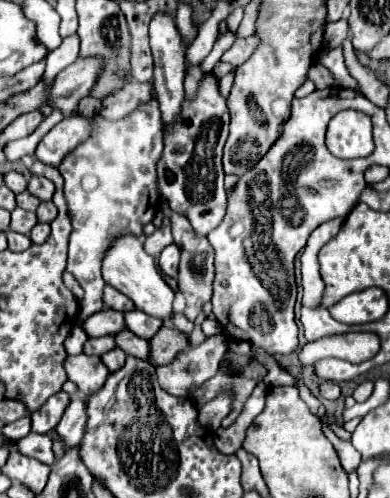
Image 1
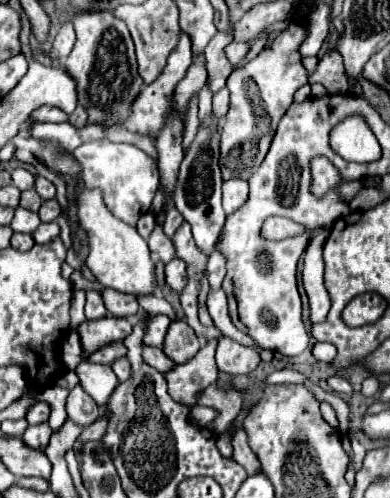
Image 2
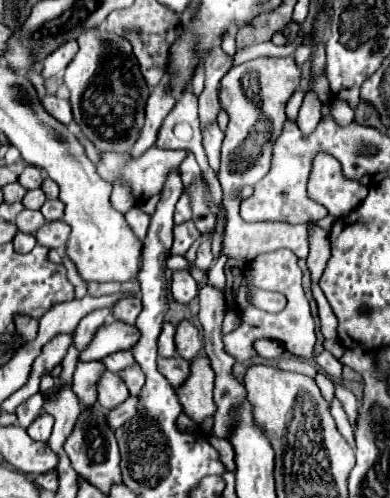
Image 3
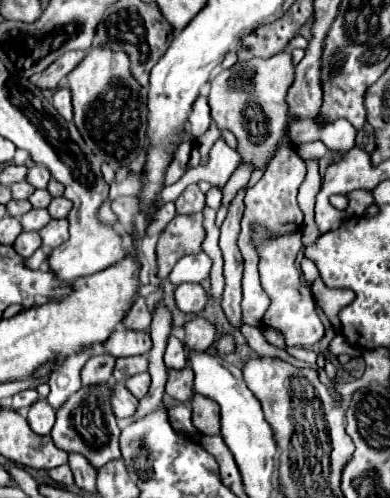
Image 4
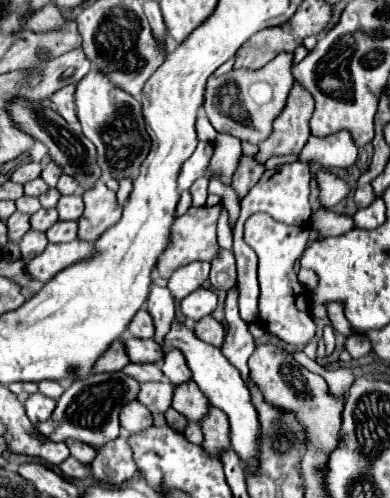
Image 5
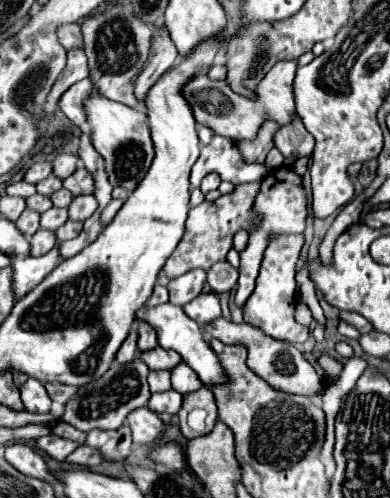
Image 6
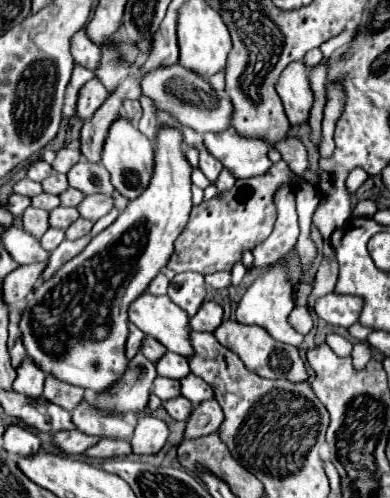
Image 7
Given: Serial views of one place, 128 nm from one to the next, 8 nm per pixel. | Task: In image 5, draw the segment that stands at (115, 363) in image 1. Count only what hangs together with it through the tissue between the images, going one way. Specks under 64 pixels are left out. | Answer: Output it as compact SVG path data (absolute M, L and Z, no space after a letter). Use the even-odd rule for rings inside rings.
M168 380L166 382L148 382L148 384L142 384L138 400L152 414L158 414L158 412L164 414L172 404L172 394L174 394L174 386L168 384Z

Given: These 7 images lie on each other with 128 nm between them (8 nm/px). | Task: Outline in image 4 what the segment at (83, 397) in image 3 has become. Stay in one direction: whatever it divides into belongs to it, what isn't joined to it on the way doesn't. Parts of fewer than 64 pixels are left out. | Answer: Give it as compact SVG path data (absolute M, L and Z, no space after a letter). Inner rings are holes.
M94 354L82 368L82 384L102 384L104 380L112 380L116 358L110 354Z

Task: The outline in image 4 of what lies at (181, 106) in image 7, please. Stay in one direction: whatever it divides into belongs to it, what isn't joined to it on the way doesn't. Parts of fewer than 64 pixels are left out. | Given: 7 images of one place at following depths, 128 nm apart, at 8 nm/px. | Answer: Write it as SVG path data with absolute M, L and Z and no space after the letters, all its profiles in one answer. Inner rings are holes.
M280 52L272 58L252 58L244 64L236 62L232 68L222 70L210 82L210 114L218 130L230 130L238 138L238 152L244 160L252 156L272 156L272 148L280 142L288 122L286 92L294 78L292 56Z

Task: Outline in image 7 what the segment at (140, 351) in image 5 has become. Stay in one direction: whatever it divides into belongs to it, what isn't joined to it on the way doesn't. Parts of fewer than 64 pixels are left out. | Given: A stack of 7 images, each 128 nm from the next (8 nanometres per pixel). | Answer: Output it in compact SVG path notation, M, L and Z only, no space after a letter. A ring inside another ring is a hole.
M168 352L164 356L164 360L160 360L160 364L156 364L156 370L158 370L158 376L176 378L176 380L182 380L190 374L188 360L184 356L176 356L174 352Z

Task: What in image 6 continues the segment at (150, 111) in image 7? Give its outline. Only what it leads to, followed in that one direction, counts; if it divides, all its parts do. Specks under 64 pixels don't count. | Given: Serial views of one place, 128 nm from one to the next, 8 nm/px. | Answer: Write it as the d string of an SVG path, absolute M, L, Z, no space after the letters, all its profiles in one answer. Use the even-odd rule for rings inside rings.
M154 28L154 36L152 36L152 42L154 42L154 56L148 64L148 68L140 74L140 78L136 80L134 84L134 94L136 98L142 102L142 108L146 112L146 106L144 106L144 98L148 94L148 90L152 88L152 84L156 84L156 80L174 64L174 60L178 58L178 52L176 52L176 46L172 44L168 32L164 28Z

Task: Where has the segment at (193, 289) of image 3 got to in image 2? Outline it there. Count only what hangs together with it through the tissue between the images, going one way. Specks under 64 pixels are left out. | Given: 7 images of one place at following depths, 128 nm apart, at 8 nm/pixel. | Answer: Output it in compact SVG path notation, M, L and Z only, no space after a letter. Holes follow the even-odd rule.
M174 258L170 264L166 264L166 284L176 292L182 292L188 284L186 264L180 258Z

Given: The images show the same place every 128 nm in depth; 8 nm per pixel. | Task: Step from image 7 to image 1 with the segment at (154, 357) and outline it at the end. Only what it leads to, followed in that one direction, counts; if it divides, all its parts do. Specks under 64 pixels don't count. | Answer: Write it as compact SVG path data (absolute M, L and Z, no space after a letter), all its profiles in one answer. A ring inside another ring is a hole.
M106 286L104 288L104 304L112 310L120 310L120 312L130 312L134 310L134 302L130 298L126 298L124 294L120 294L116 288Z

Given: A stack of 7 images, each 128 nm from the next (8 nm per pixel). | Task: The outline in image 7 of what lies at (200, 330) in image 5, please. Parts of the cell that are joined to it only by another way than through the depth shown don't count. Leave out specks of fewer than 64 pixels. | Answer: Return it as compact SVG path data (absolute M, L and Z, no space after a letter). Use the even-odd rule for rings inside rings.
M224 320L220 324L220 328L214 332L214 336L218 338L218 342L222 346L236 352L248 370L256 372L262 378L288 378L288 380L306 380L308 378L308 370L306 370L304 360L300 358L298 348L274 340L260 326L246 326L236 320Z

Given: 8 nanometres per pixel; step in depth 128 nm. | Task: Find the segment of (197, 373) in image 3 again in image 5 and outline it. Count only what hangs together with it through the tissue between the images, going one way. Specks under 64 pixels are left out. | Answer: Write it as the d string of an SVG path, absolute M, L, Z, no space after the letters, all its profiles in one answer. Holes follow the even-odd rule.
M210 408L210 414L204 418L202 430L204 430L204 442L200 446L208 456L220 458L222 452L232 448L230 436L228 436L228 432L230 432L228 416L222 410Z

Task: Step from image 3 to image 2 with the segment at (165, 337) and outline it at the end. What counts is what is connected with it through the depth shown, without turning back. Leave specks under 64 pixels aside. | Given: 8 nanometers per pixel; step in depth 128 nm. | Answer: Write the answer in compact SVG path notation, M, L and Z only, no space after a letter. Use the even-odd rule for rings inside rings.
M158 314L152 320L148 320L148 336L144 336L144 344L162 348L164 346L164 336L168 332L168 326L170 326L170 318L164 316L164 314Z

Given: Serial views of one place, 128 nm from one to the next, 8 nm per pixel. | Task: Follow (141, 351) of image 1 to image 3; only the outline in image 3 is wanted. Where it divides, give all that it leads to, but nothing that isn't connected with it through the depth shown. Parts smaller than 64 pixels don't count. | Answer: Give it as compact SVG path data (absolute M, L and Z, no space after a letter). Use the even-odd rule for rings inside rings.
M176 356L172 360L158 358L158 368L166 376L166 380L170 382L170 386L174 390L178 390L186 382L186 378L190 376L190 362L180 358L180 356Z

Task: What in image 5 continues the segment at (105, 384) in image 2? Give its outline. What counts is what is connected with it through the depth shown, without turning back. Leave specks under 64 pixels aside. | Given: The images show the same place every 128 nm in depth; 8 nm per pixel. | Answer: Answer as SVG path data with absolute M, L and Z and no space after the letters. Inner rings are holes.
M134 400L132 404L126 404L122 408L122 412L120 412L120 424L130 434L138 434L138 432L150 428L154 424L154 418L148 412L148 408L144 408L144 404Z

